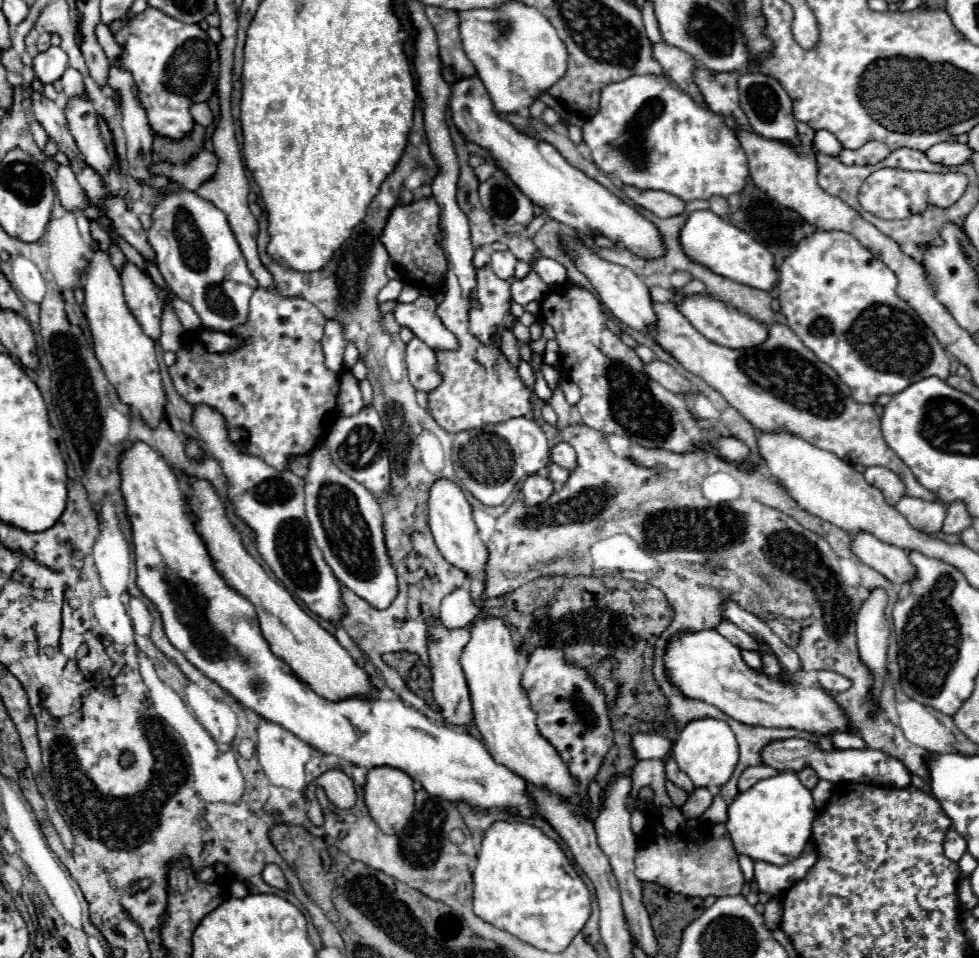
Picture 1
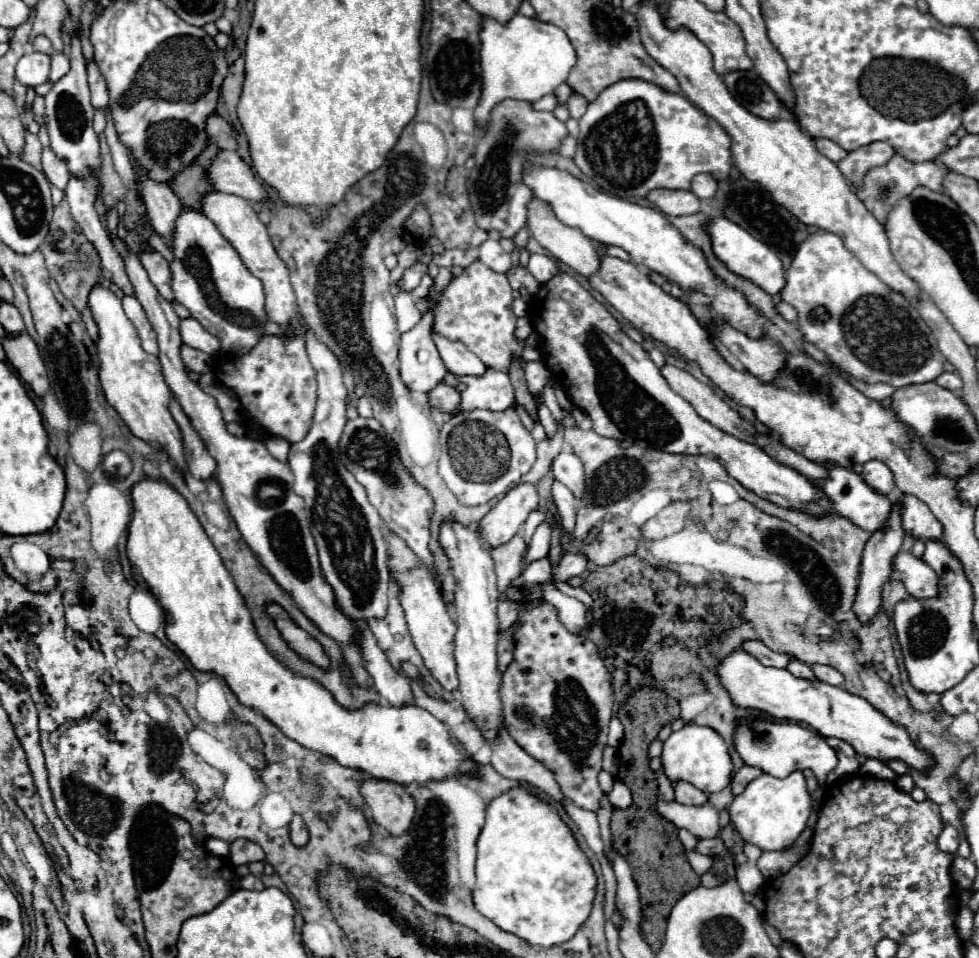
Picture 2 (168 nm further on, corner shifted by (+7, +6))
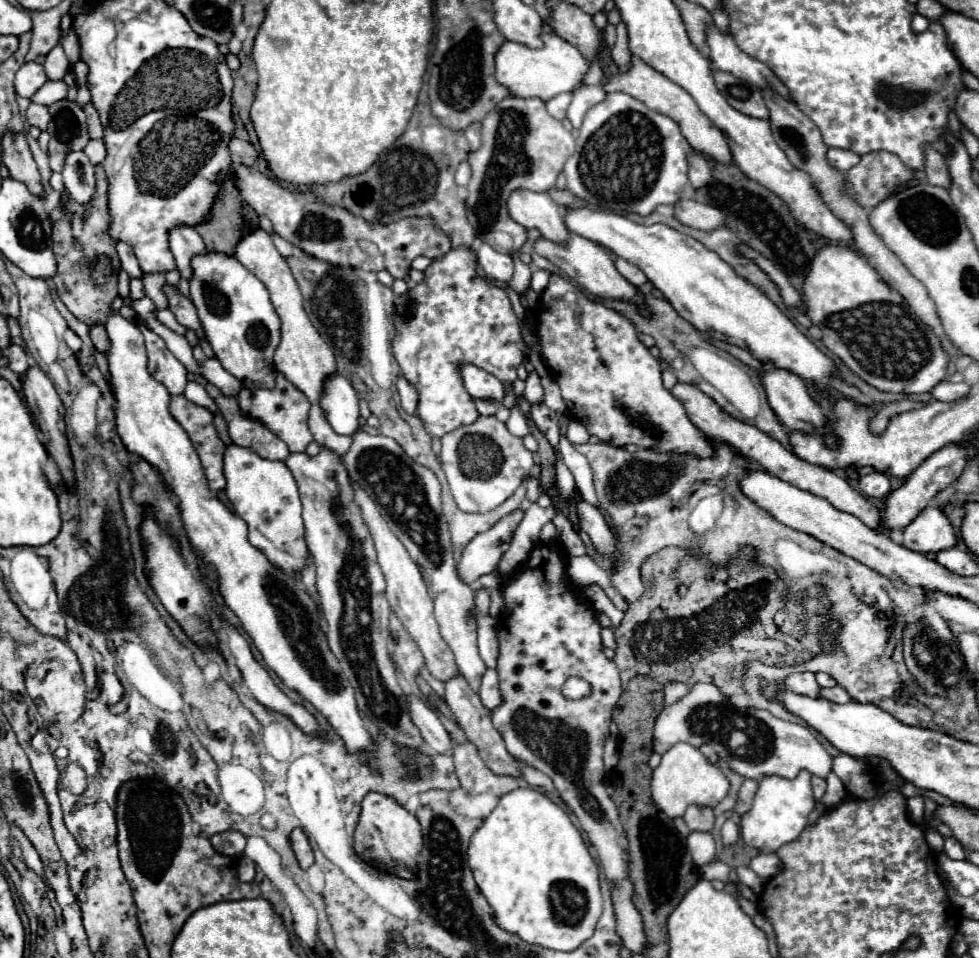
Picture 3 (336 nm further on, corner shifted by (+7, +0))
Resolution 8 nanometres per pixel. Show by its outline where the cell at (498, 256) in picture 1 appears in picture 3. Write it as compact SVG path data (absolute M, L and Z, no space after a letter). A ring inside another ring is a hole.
M483 243L477 251L477 261L483 267L483 271L499 281L509 281L513 277L513 259L509 253L499 253L491 245Z

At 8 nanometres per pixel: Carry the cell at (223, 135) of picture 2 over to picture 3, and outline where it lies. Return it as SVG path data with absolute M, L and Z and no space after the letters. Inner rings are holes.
M233 137L229 141L229 153L231 153L231 161L233 163L243 163L243 165L255 165L259 153L255 151L255 147L249 143L249 141L241 141L237 137Z

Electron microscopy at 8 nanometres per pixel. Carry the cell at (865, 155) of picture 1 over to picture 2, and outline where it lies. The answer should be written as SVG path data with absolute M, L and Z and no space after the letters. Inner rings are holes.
M875 141L871 145L865 145L865 147L851 151L845 159L841 159L837 163L837 167L841 169L841 173L847 177L847 181L851 185L861 185L867 171L871 171L873 167L881 167L881 165L889 163L889 159L893 155L895 155L895 149L889 143Z

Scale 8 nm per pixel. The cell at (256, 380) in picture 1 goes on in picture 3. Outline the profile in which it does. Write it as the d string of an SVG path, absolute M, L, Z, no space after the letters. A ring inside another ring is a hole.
M279 371L275 373L275 387L265 389L265 387L241 387L237 393L239 407L243 413L259 419L271 433L275 433L281 441L287 443L289 451L305 451L307 445L313 441L313 435L309 433L309 401L307 397L293 387Z

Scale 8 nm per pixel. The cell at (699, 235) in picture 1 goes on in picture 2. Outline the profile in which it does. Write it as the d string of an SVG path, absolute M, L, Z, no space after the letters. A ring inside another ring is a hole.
M713 217L707 231L713 239L713 251L715 251L717 259L721 259L733 273L737 273L745 279L751 279L755 285L759 285L769 295L777 295L783 291L783 287L785 287L783 263L777 257L777 253L771 251L765 243L761 243L759 239L755 239L745 229L737 227L733 221L729 221L725 217Z

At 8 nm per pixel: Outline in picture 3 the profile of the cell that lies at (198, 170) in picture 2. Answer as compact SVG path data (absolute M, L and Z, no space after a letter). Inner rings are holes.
M229 175L219 183L217 201L209 211L209 219L195 225L209 251L233 255L235 243L247 227L257 227L257 213L251 211L237 193Z

